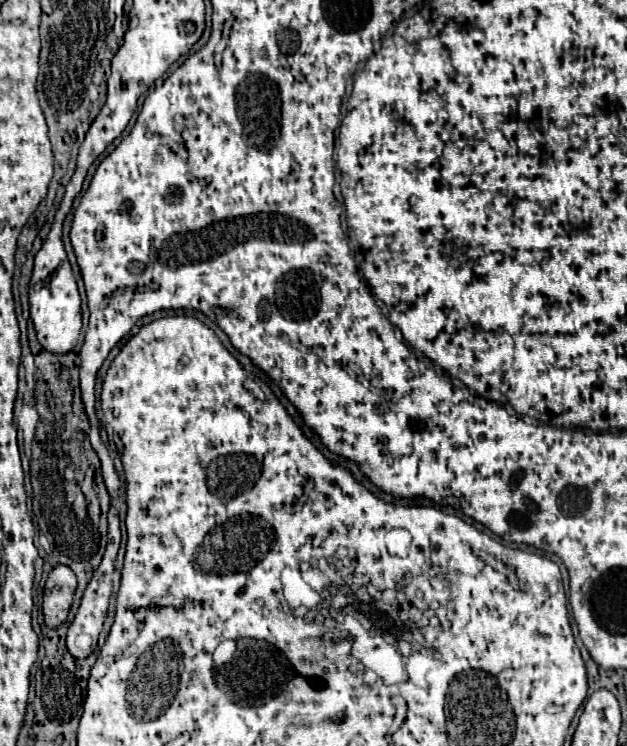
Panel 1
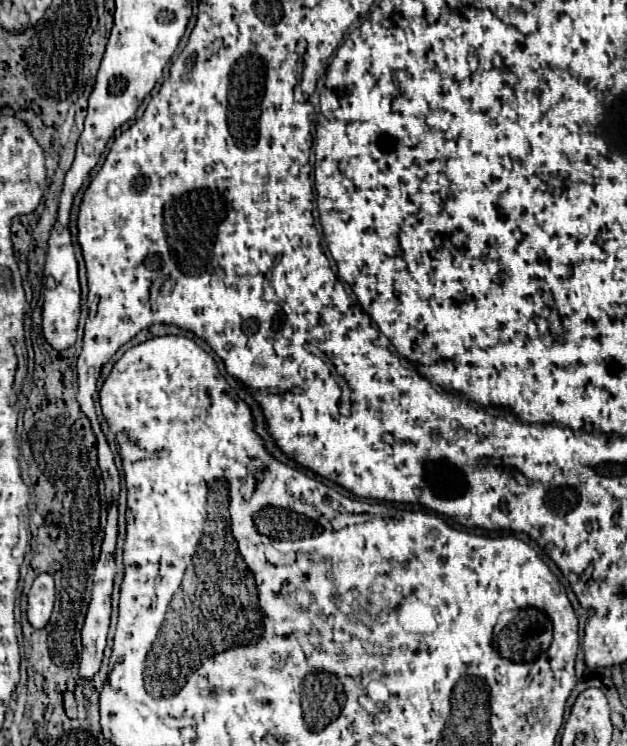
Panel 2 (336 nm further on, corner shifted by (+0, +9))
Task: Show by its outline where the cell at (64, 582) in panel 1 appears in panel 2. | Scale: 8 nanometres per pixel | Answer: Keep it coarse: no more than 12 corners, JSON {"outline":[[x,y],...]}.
{"outline":[[39,575],[29,591],[27,617],[43,629],[55,607],[55,581]]}

